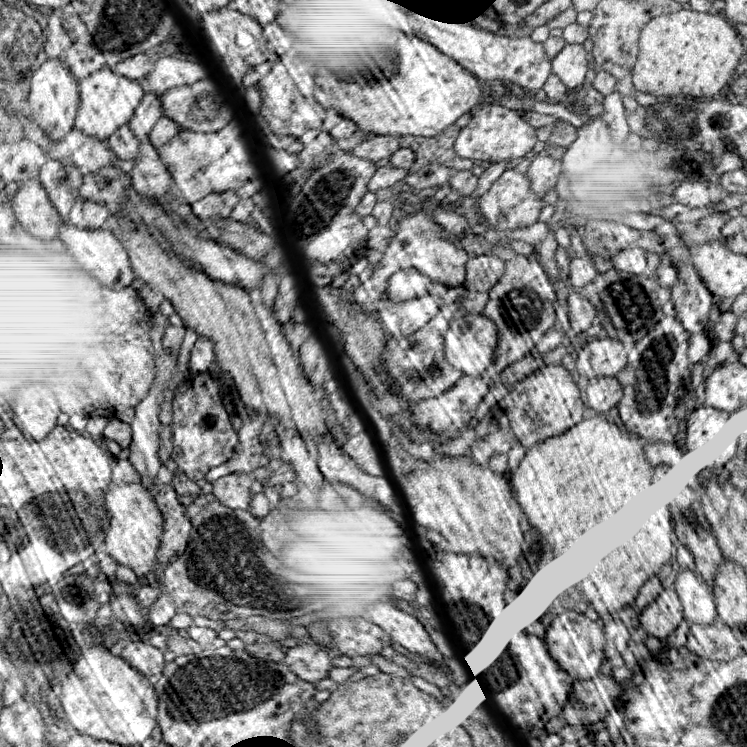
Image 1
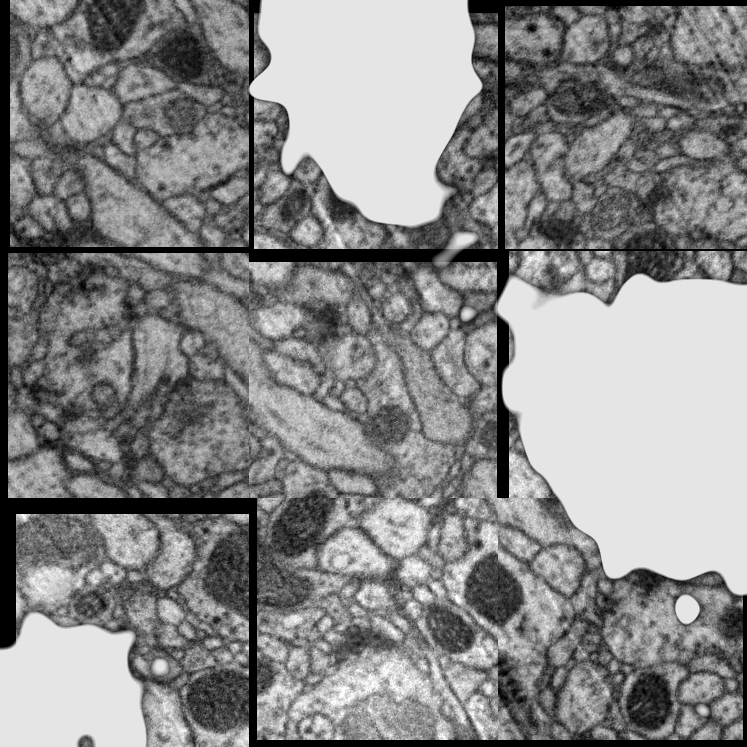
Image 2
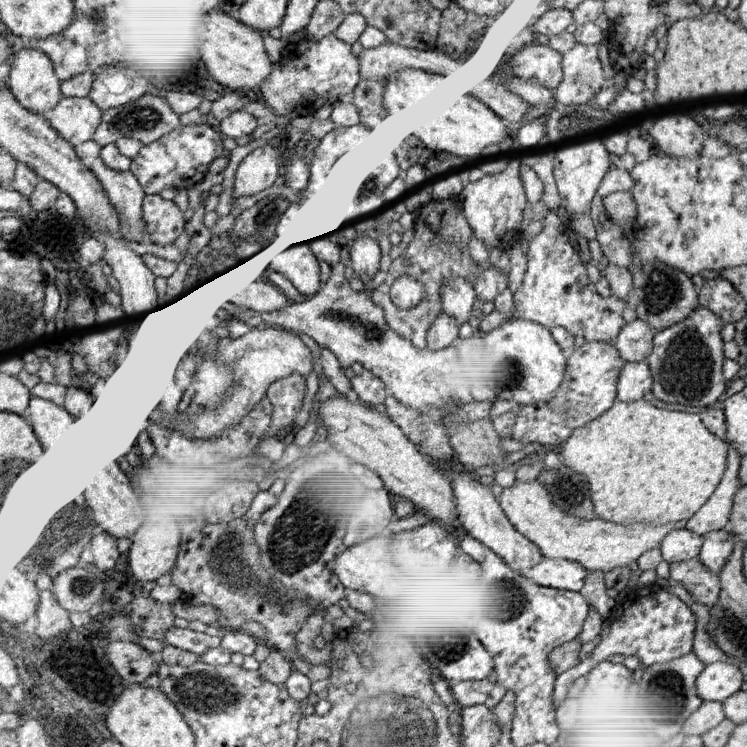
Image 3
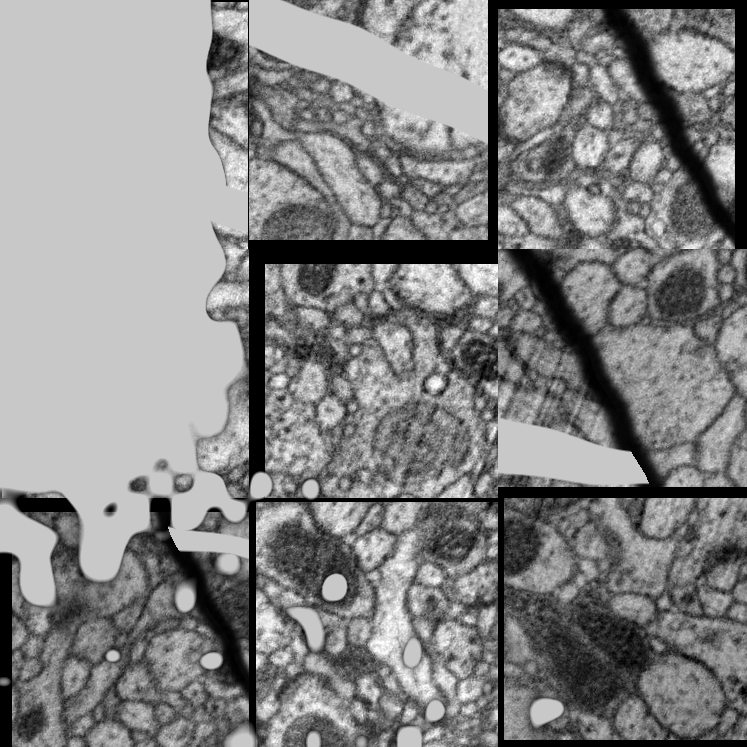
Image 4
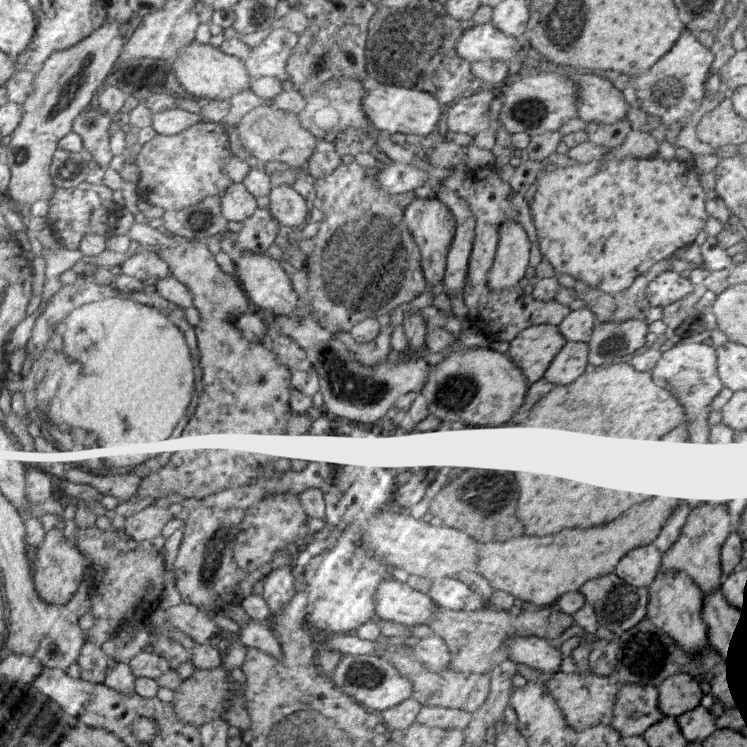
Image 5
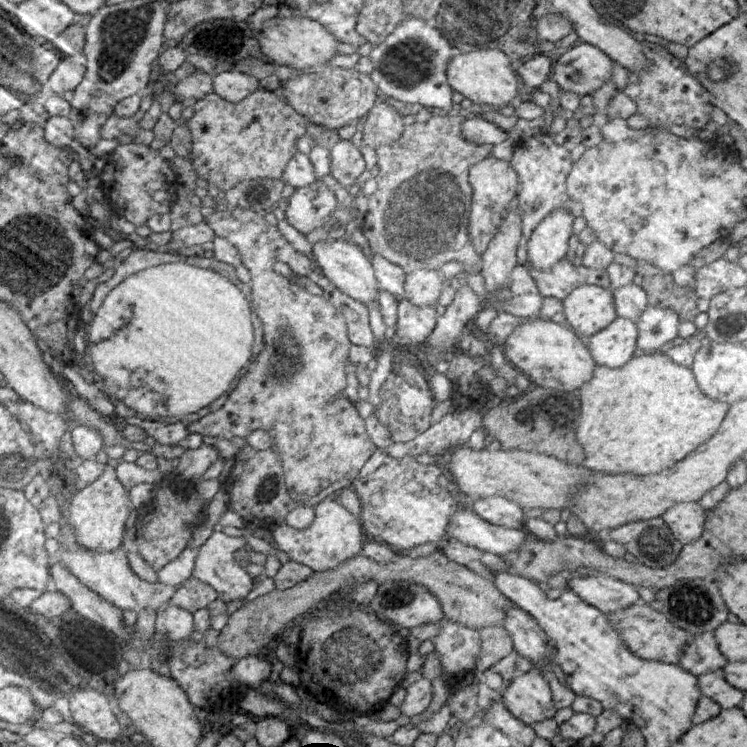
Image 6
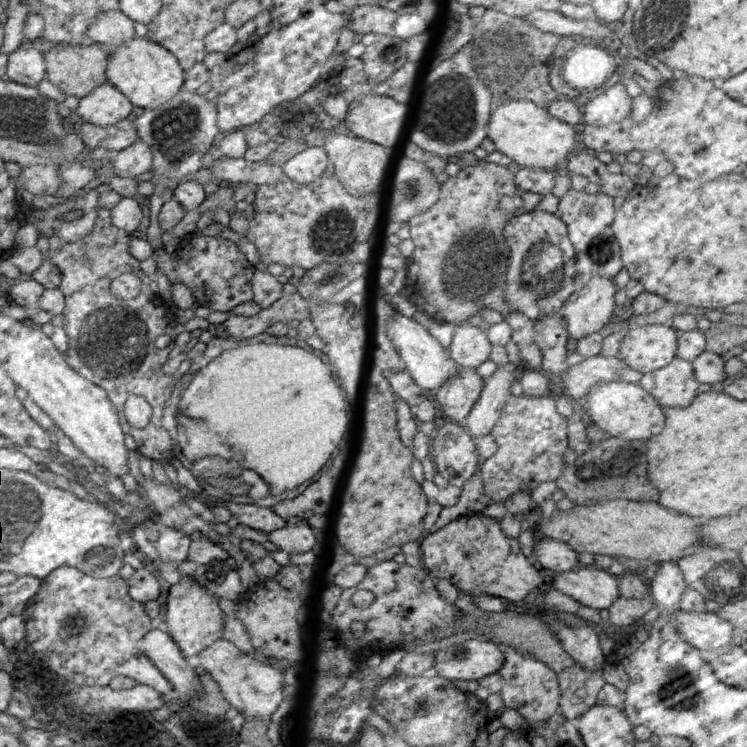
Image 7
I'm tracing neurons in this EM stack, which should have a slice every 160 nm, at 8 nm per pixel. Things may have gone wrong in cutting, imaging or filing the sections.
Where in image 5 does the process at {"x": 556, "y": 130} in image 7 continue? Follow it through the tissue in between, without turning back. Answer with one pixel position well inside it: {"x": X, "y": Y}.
{"x": 394, "y": 110}

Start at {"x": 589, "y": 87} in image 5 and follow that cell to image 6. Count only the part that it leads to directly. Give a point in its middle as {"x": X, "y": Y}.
{"x": 570, "y": 3}

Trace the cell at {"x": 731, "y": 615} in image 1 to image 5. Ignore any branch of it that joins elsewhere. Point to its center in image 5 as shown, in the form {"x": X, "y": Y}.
{"x": 728, "y": 630}

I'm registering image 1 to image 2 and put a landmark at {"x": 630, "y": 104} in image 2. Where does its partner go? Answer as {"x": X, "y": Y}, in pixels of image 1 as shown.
{"x": 605, "y": 136}

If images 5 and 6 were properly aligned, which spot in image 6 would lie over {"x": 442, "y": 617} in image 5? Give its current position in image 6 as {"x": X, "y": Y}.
{"x": 487, "y": 538}

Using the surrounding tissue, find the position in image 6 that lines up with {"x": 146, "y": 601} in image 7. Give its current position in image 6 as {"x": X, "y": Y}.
{"x": 46, "y": 514}

